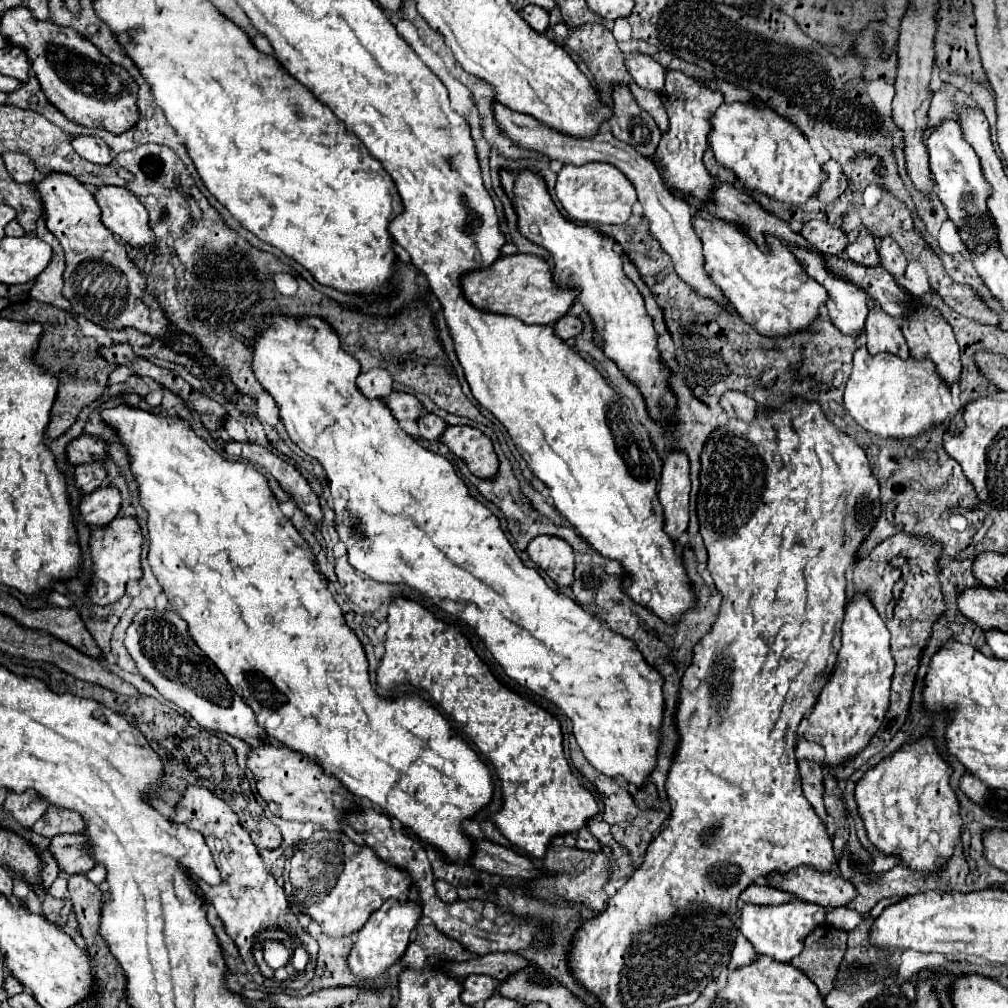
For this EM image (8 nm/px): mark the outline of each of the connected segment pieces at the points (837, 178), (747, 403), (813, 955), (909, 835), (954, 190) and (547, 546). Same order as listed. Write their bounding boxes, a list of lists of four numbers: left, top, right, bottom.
[[818,161,848,205],[720,393,758,421],[790,925,846,997],[856,739,962,873],[926,119,990,229],[526,535,574,587]]

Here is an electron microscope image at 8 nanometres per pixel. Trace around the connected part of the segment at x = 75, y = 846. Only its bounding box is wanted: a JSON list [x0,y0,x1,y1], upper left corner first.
[50,833,94,873]

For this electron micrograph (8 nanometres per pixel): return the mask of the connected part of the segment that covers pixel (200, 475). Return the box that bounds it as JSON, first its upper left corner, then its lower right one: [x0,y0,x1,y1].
[100,405,494,861]

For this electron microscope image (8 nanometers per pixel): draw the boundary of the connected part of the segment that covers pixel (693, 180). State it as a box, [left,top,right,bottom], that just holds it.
[652,71,724,201]

